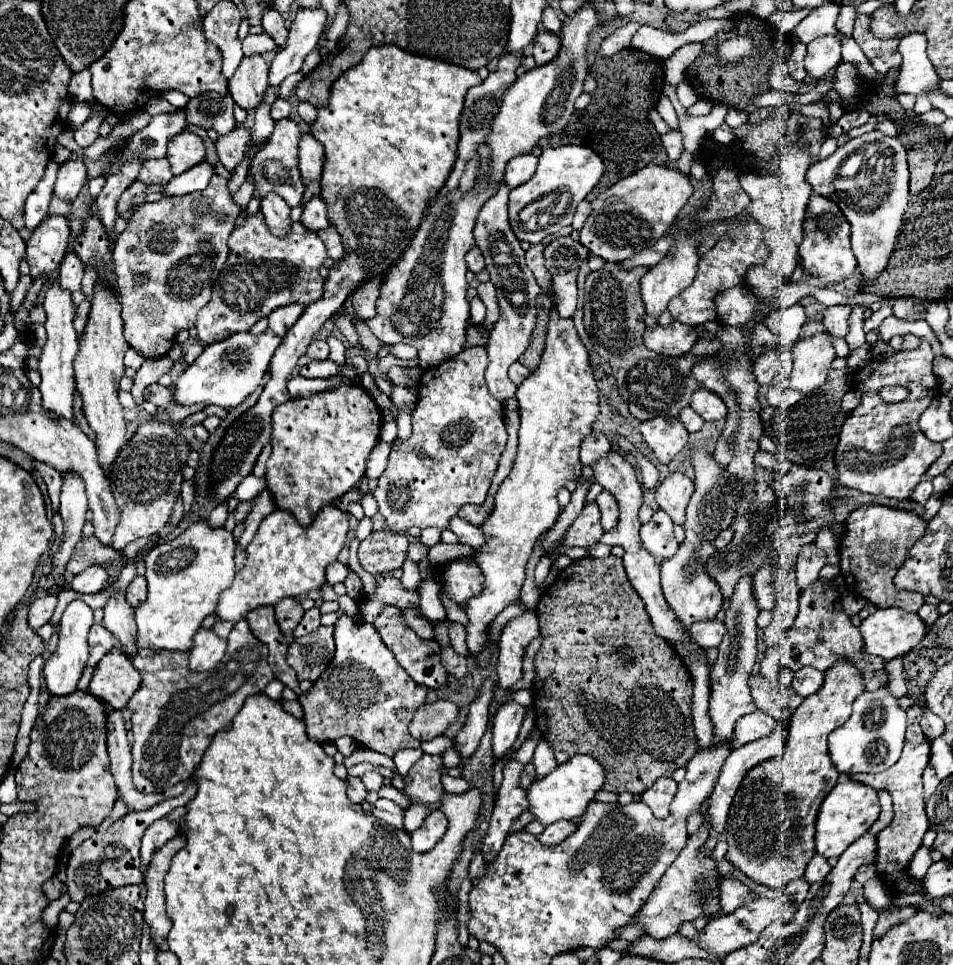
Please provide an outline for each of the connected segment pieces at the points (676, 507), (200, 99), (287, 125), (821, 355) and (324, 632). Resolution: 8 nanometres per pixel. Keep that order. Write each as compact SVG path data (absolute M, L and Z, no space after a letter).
M672 472L656 488L656 502L664 512L670 514L674 524L682 526L686 522L686 506L690 502L692 492L694 482L682 472Z
M216 92L200 94L190 98L186 104L186 120L190 124L202 126L206 130L216 130L218 134L228 134L234 130L236 120L232 114L234 100L230 96L220 96Z
M284 118L274 122L274 132L268 136L268 140L260 146L260 150L252 156L250 168L248 168L248 178L254 182L254 196L264 200L268 194L278 194L286 200L288 206L300 206L302 194L304 194L304 184L300 180L298 172L298 142L300 142L300 128L294 120Z
M808 320L798 342L792 348L794 368L790 374L790 388L800 394L810 394L820 388L828 376L828 368L836 358L826 328L818 320Z
M320 626L318 630L294 638L286 652L286 662L296 670L298 680L316 680L334 656L332 626Z

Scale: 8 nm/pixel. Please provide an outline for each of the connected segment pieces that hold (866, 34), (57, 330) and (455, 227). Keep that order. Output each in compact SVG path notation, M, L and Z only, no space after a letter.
M860 14L856 18L854 40L858 42L858 46L870 60L872 68L880 76L886 76L890 70L900 68L900 64L902 64L902 56L898 52L898 40L896 38L890 38L890 40L876 38L870 32L870 22L872 22L872 16L866 16L866 14Z
M58 278L52 280L52 284L46 290L44 296L44 310L46 310L46 322L44 328L48 332L48 342L42 348L40 358L40 392L42 392L42 408L54 414L56 418L66 418L74 422L74 396L76 396L76 380L74 380L74 368L72 362L78 354L78 338L74 330L74 314L76 304L72 302L72 294L68 290L62 290Z
M476 186L468 194L460 194L460 190L450 192L446 198L436 200L432 204L432 210L428 210L426 218L422 220L416 238L412 240L412 246L404 252L402 260L390 270L386 276L384 286L380 288L380 298L376 300L376 318L368 320L372 334L380 342L388 344L410 344L418 350L418 364L426 370L432 366L438 366L454 356L458 356L468 342L468 318L470 318L470 304L466 298L468 282L466 282L466 260L464 254L468 248L474 246L472 228L476 224L476 216L480 206L488 196L492 196L494 186Z

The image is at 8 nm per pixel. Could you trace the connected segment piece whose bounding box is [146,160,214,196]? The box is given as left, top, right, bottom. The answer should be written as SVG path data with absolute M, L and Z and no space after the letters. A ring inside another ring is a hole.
M208 160L192 166L188 172L174 176L174 180L170 180L164 188L162 186L153 184L146 188L146 194L157 193L162 190L168 196L184 196L188 192L196 192L196 190L204 190L212 178L214 170L208 164Z

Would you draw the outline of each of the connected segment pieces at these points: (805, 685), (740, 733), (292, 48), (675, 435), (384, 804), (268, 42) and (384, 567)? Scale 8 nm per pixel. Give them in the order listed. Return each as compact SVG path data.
M806 666L806 668L800 668L794 672L794 680L792 680L792 688L802 696L810 696L814 694L824 682L824 674L812 666Z
M754 710L736 722L734 740L738 746L744 746L748 742L754 742L772 734L774 728L776 728L776 720L772 716L764 714L762 710Z
M298 10L296 20L288 30L288 40L284 48L278 48L268 74L268 84L278 86L286 76L298 72L304 64L304 58L318 46L320 34L324 30L326 10Z
M656 416L642 422L640 432L660 462L670 462L688 444L688 430L680 418Z
M380 798L376 804L372 804L372 814L396 830L404 830L404 808L400 808L392 800Z
M266 32L262 34L248 34L244 40L242 40L242 48L244 48L244 56L250 56L250 54L264 54L268 50L274 50L276 44Z
M374 530L360 542L358 560L370 574L386 574L400 568L406 560L408 538L388 530Z

